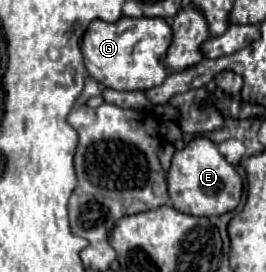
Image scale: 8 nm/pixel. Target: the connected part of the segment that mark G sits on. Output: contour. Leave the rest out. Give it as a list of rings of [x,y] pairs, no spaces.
[[[120,17],[116,23],[94,19],[82,39],[82,55],[88,75],[104,87],[116,91],[148,91],[168,77],[164,67],[166,51],[172,43],[172,29],[162,17]]]

